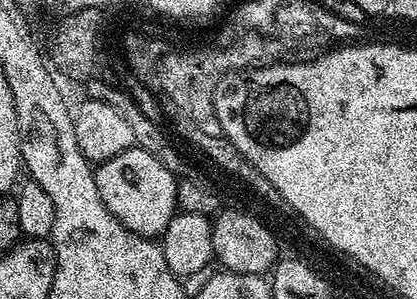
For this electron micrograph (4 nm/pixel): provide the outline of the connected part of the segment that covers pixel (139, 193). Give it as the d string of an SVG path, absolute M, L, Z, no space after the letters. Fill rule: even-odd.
M133 146L125 153L117 153L117 157L98 164L94 173L97 193L101 193L105 209L109 209L109 213L113 213L113 217L117 217L125 229L146 239L162 236L171 218L177 214L179 184L177 176L165 169L165 165L161 165L153 153L144 147Z

